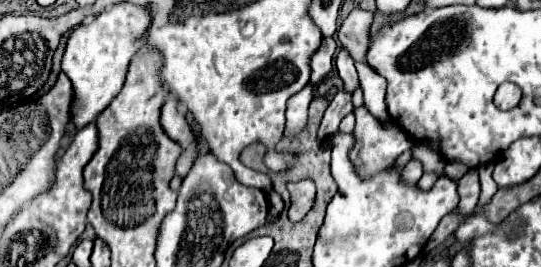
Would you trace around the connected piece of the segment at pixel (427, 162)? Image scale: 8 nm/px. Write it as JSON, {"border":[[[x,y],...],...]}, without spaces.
{"border":[[[415,145],[415,147],[413,147],[413,157],[415,157],[415,159],[419,159],[419,161],[423,161],[425,171],[439,171],[439,173],[443,175],[445,159],[443,159],[441,155],[437,155],[437,153],[433,153],[433,151],[425,149],[425,147]]]}

